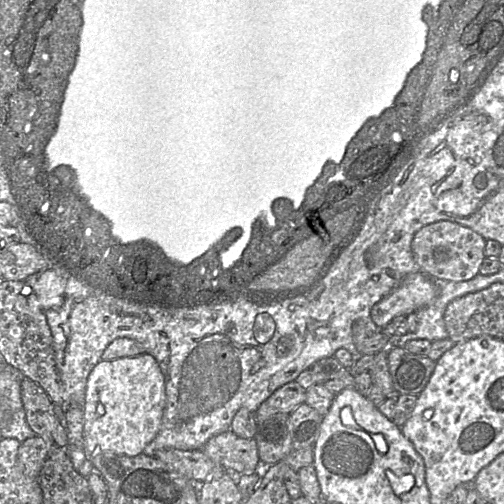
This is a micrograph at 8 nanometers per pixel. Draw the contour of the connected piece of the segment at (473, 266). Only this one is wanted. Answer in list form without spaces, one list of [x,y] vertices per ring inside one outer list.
[[[438,221],[422,227],[412,240],[414,258],[421,272],[432,279],[467,281],[478,275],[485,259],[486,240],[467,226]]]

